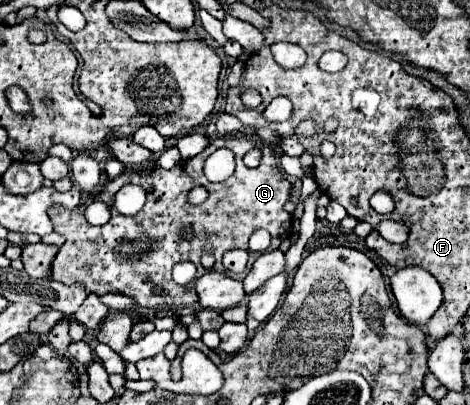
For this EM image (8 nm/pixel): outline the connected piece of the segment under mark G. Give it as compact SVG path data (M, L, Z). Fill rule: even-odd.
M258 136L256 138L216 138L202 154L178 162L174 168L164 170L160 164L152 162L146 166L150 170L148 176L142 176L136 168L126 168L126 172L106 184L106 190L98 194L96 200L102 200L110 206L112 218L104 226L92 226L84 218L84 206L76 206L76 210L68 210L62 206L52 206L48 210L50 220L54 222L54 230L66 236L64 246L60 246L58 256L52 264L52 280L64 282L64 284L84 284L94 294L124 294L134 300L136 306L164 310L164 308L182 308L196 304L196 290L194 282L190 286L178 286L172 280L172 266L180 260L190 260L196 264L196 278L202 276L206 270L200 264L200 256L204 252L210 252L216 256L214 270L232 276L234 272L226 270L222 266L224 252L232 248L244 248L248 250L248 238L254 230L266 228L272 236L272 242L268 250L276 250L284 238L292 234L292 214L284 210L284 204L290 200L292 184L284 178L280 170L280 160L276 150L270 144L264 144ZM220 146L226 146L236 156L236 172L224 180L224 182L210 182L202 168L204 160L218 150ZM252 148L260 148L264 152L262 162L258 168L248 168L244 164L244 154ZM126 184L138 184L146 192L146 204L136 216L122 216L114 208L114 194L126 186ZM196 186L202 186L208 190L208 198L204 204L192 206L186 198L188 192ZM182 228L192 228L192 238L184 240L180 236ZM122 240L154 240L154 250L132 258L124 258L122 254L114 252L114 248ZM154 288L162 288L162 294L154 294Z

